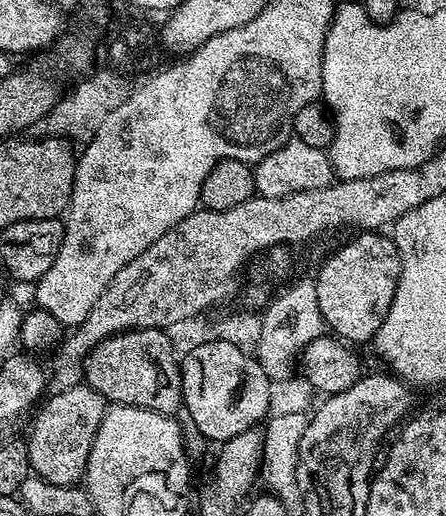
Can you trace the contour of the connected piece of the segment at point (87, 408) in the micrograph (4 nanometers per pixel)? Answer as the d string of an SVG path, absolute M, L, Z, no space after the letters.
M84 382L73 389L52 393L36 409L37 417L33 420L33 429L29 432L29 440L27 439L32 475L47 482L55 482L55 486L80 485L91 446L95 442L95 434L99 434L99 426L105 417L106 407L105 396Z

